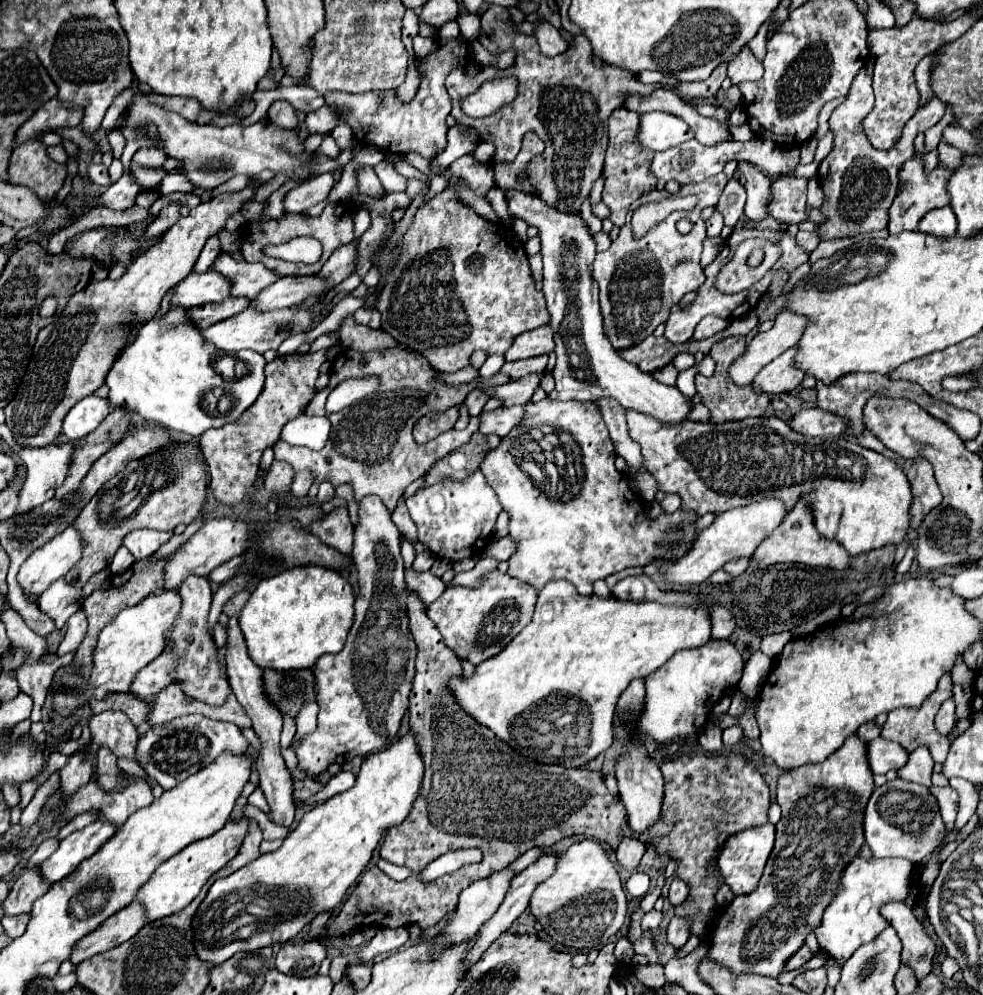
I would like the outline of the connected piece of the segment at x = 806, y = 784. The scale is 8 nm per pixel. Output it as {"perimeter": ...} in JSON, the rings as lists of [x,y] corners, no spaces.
{"perimeter":[[[854,734],[824,762],[788,770],[778,778],[776,800],[782,808],[782,820],[776,824],[774,850],[758,888],[748,896],[736,896],[718,916],[708,958],[732,968],[736,974],[752,972],[776,978],[788,954],[796,952],[806,934],[820,924],[840,870],[864,844],[864,806],[874,790],[864,746],[866,742]]]}

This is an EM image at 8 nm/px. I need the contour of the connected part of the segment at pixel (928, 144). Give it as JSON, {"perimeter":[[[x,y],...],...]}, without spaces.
{"perimeter":[[[946,105],[946,112],[943,118],[936,125],[924,132],[925,148],[924,151],[919,155],[920,158],[926,155],[930,150],[937,148],[942,139],[941,133],[947,125],[953,122],[953,120],[954,117],[952,115],[952,108],[950,105]]]}

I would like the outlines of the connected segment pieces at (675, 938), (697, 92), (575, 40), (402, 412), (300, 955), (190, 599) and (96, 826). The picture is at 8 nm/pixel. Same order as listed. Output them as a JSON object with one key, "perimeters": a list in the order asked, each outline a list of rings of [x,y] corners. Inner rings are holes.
{"perimeters":[[[[674,916],[666,930],[668,942],[676,949],[679,949],[684,946],[690,935],[688,920]]],[[[726,62],[718,64],[716,70],[710,74],[710,78],[704,80],[704,82],[678,82],[676,84],[676,94],[684,96],[688,100],[694,100],[694,102],[696,100],[710,102],[716,96],[716,92],[720,90],[722,80],[726,78],[726,66],[728,66]]],[[[492,4],[484,16],[482,16],[482,30],[488,30],[486,34],[480,36],[480,42],[484,44],[484,48],[490,52],[490,54],[502,54],[504,50],[510,50],[510,46],[516,50],[516,62],[504,70],[496,68],[496,66],[480,66],[480,72],[472,78],[472,80],[484,80],[484,72],[508,72],[510,76],[516,76],[518,78],[518,96],[512,104],[508,104],[506,108],[498,110],[492,118],[468,118],[462,108],[460,108],[460,102],[454,100],[452,102],[452,116],[456,118],[456,124],[462,126],[462,128],[474,128],[480,136],[480,140],[488,140],[496,146],[496,152],[492,156],[492,164],[510,164],[514,162],[516,154],[520,152],[520,144],[522,144],[522,138],[528,130],[536,132],[542,142],[546,144],[546,160],[548,160],[548,168],[554,170],[554,182],[544,182],[542,186],[536,188],[538,196],[558,208],[558,210],[564,210],[568,214],[578,214],[580,212],[580,206],[582,202],[590,196],[590,190],[594,186],[594,182],[600,178],[602,174],[602,164],[604,164],[604,152],[606,152],[606,144],[608,144],[608,116],[614,108],[620,108],[624,104],[624,100],[630,96],[630,94],[642,94],[642,96],[648,96],[652,94],[654,90],[660,88],[660,84],[642,84],[630,70],[624,70],[624,68],[618,68],[618,66],[608,66],[608,64],[602,64],[600,68],[594,66],[594,54],[590,50],[590,42],[588,38],[584,38],[582,34],[576,34],[572,36],[572,42],[570,42],[570,48],[554,58],[548,58],[544,54],[540,54],[540,48],[536,46],[536,38],[534,36],[526,36],[526,34],[518,34],[518,32],[508,32],[512,30],[510,28],[510,16],[508,12],[502,8],[502,6],[496,6]]],[[[342,350],[332,366],[328,388],[320,390],[314,400],[308,404],[306,414],[308,416],[326,416],[332,424],[330,438],[326,446],[320,452],[314,452],[306,446],[290,446],[288,442],[278,440],[274,444],[274,458],[288,462],[294,468],[294,479],[290,487],[291,494],[297,498],[308,496],[308,488],[314,480],[324,482],[330,480],[334,486],[340,486],[344,482],[350,482],[356,494],[356,500],[360,500],[366,494],[376,494],[380,500],[388,506],[388,510],[396,508],[396,502],[400,494],[406,490],[410,482],[424,476],[430,466],[444,458],[444,454],[464,446],[474,432],[480,428],[480,418],[470,418],[470,424],[464,430],[448,430],[426,444],[416,444],[412,436],[412,428],[416,420],[428,412],[442,412],[446,408],[458,406],[466,392],[472,388],[478,388],[478,384],[494,386],[494,384],[506,384],[512,380],[518,380],[526,374],[542,374],[548,364],[548,354],[506,362],[502,370],[492,376],[490,380],[477,377],[470,384],[462,386],[448,386],[444,382],[438,382],[434,374],[418,374],[418,354],[414,350],[386,350],[386,352],[358,352],[358,350]],[[376,374],[380,376],[380,390],[354,402],[346,410],[338,414],[328,414],[324,404],[328,394],[346,378],[358,378]]],[[[320,940],[304,944],[286,944],[276,956],[276,968],[294,976],[316,976],[320,962],[326,958],[326,946]]],[[[190,574],[178,588],[178,594],[182,596],[182,610],[178,624],[172,628],[172,642],[166,650],[178,650],[180,664],[174,672],[174,680],[184,686],[184,692],[192,698],[200,698],[208,704],[220,704],[230,692],[230,684],[226,676],[220,670],[220,664],[216,662],[216,644],[212,636],[206,630],[206,616],[210,610],[212,590],[208,584],[208,578]]],[[[96,820],[86,828],[72,832],[60,842],[58,850],[40,864],[44,878],[48,882],[62,880],[70,872],[74,872],[82,860],[94,856],[116,832],[118,826],[108,820]]]]}

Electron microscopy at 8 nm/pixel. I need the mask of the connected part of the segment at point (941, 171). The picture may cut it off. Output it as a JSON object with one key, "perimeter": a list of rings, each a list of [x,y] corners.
{"perimeter":[[[912,156],[900,166],[898,180],[902,184],[898,196],[894,198],[894,204],[890,208],[890,224],[888,232],[890,234],[900,234],[904,230],[916,230],[916,222],[932,208],[940,208],[948,204],[948,192],[946,192],[946,182],[950,178],[952,170],[946,170],[942,166],[934,168],[930,174],[924,174],[924,164],[918,156]]]}

